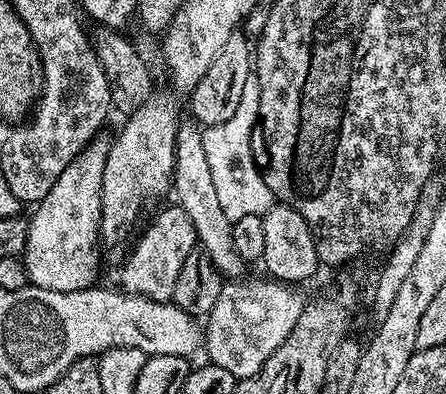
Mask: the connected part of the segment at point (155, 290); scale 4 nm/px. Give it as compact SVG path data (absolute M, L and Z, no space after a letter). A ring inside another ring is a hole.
M179 205L171 206L164 207L157 213L156 220L145 229L144 236L137 241L132 256L125 261L124 268L120 271L119 286L130 295L141 295L159 303L169 302L174 293L174 281L178 281L178 273L182 273L182 264L186 262L186 257L190 257L192 251L197 250L196 230L190 217L186 217L186 213Z

